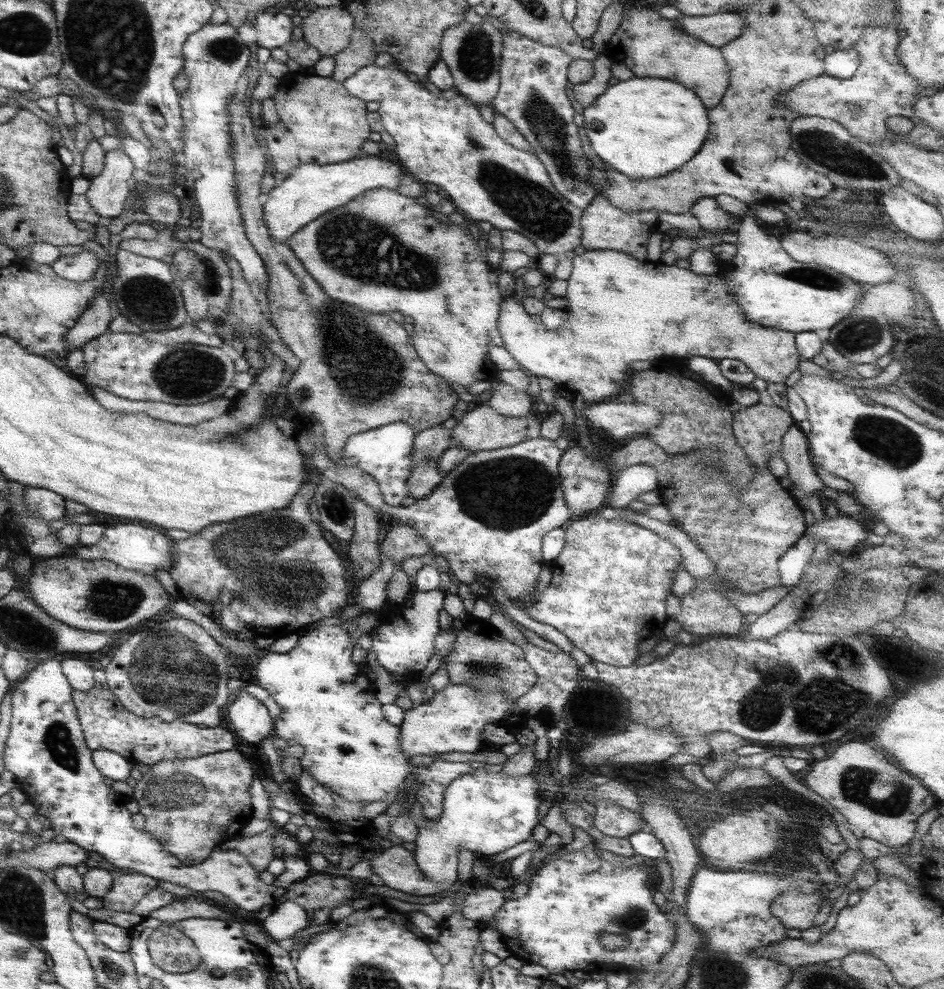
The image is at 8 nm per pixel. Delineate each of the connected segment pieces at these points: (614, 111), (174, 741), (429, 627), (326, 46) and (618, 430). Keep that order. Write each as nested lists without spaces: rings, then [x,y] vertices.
[[[633,76],[629,80],[618,81],[608,86],[591,106],[583,108],[582,117],[581,133],[588,138],[595,156],[631,180],[654,179],[677,170],[699,150],[709,128],[707,110],[699,98],[682,84],[661,78]]]
[[[91,687],[87,692],[72,690],[70,697],[85,742],[93,752],[98,749],[115,752],[130,763],[157,764],[162,760],[197,758],[204,754],[232,750],[232,734],[222,727],[199,728],[197,725],[172,720],[163,722],[157,717],[140,717],[123,708],[109,689]]]
[[[435,589],[429,592],[414,592],[411,600],[401,608],[399,616],[388,619],[382,614],[384,622],[379,627],[371,629],[371,654],[375,662],[384,668],[389,674],[414,677],[423,669],[429,657],[434,654],[433,638],[440,628],[438,625],[439,611],[445,594]]]
[[[317,7],[313,12],[304,12],[302,24],[302,39],[307,45],[323,56],[333,57],[349,43],[351,30],[353,30],[352,17],[340,7]]]
[[[614,400],[582,406],[581,416],[591,431],[605,432],[616,441],[629,434],[643,434],[653,428],[660,412],[652,406],[637,403],[617,403]]]

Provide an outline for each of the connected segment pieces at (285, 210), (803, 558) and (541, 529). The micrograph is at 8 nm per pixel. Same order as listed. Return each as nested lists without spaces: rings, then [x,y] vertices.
[[[359,156],[347,160],[347,162],[341,161],[341,164],[301,164],[297,165],[288,175],[278,179],[277,184],[265,194],[266,201],[262,206],[262,217],[267,227],[269,236],[274,241],[284,242],[286,238],[289,238],[294,232],[297,232],[302,226],[305,226],[308,222],[315,220],[317,216],[321,216],[327,210],[333,210],[337,206],[343,206],[347,204],[349,200],[353,200],[361,193],[375,188],[386,188],[387,190],[395,191],[402,183],[401,176],[404,176],[405,172],[401,172],[401,166],[399,164],[391,164],[391,162],[385,162],[384,159],[379,159],[378,156]]]
[[[802,535],[778,558],[776,567],[783,586],[793,586],[802,577],[802,572],[811,558],[813,547],[813,540]]]
[[[539,437],[507,448],[469,453],[453,470],[442,476],[429,497],[414,502],[411,506],[397,508],[385,506],[373,478],[365,475],[359,468],[334,463],[323,468],[319,477],[341,484],[353,497],[357,497],[376,514],[381,514],[389,523],[393,519],[397,524],[407,525],[415,533],[419,533],[419,537],[427,541],[433,554],[445,558],[449,575],[457,583],[468,585],[476,577],[484,576],[491,584],[497,582],[505,590],[509,601],[530,605],[536,594],[534,589],[543,563],[540,553],[543,536],[553,528],[560,527],[570,517],[558,476],[562,451],[550,439]]]

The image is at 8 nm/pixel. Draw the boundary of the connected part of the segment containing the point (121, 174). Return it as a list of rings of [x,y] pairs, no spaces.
[[[112,149],[104,152],[102,169],[89,179],[89,187],[84,194],[88,200],[91,210],[98,214],[104,221],[111,218],[121,217],[123,202],[130,196],[132,162],[129,157],[120,149]]]

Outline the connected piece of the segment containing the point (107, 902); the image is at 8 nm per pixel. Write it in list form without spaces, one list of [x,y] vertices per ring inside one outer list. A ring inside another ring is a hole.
[[[128,873],[112,878],[111,888],[100,900],[102,907],[115,912],[129,912],[135,903],[157,886],[157,880],[139,873]]]

